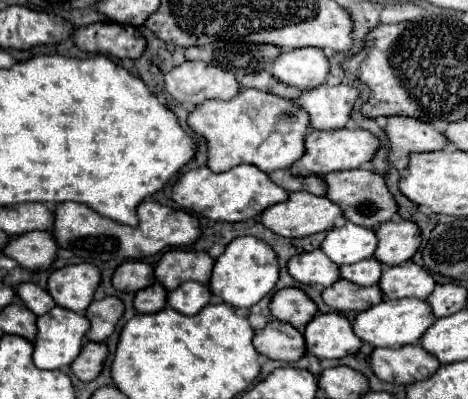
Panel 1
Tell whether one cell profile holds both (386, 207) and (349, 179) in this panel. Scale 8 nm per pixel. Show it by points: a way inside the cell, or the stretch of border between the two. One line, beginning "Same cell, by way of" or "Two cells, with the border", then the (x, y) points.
Same cell, by way of (366, 191)

